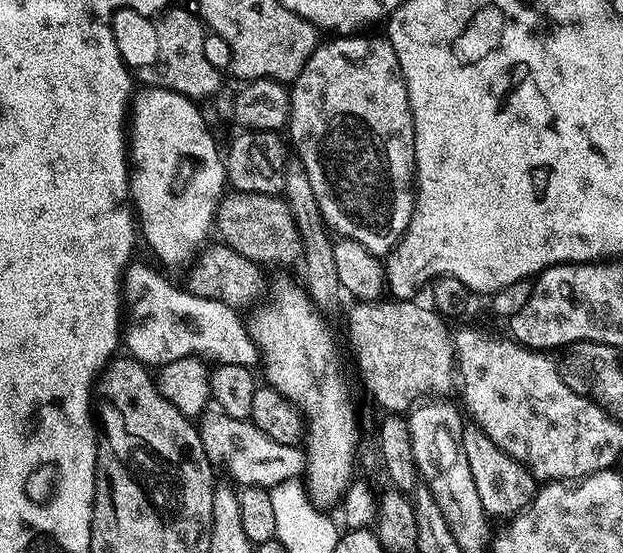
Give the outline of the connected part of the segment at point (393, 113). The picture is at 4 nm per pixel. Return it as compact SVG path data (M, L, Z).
M334 36L331 42L324 41L318 44L308 56L303 70L295 76L289 87L290 95L290 117L288 119L288 131L290 138L294 141L293 153L304 164L308 172L308 184L312 184L312 192L316 195L316 204L320 208L322 218L327 227L335 235L343 238L352 238L361 249L370 254L385 256L393 250L395 244L402 238L402 234L408 228L410 217L414 211L415 191L412 187L416 182L416 171L414 169L414 125L412 124L412 112L408 104L408 92L406 82L402 78L402 69L396 60L396 52L392 44L385 37L362 38L366 36Z

